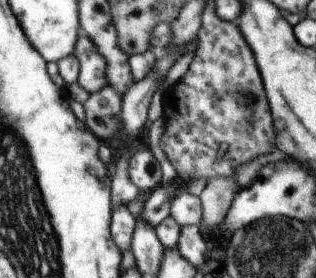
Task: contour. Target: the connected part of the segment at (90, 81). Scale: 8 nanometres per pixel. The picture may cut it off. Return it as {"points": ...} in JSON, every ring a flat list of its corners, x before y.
{"points":[[80,34,80,40,74,51,79,63,77,84,86,94,96,93,109,86,107,80,108,64,104,61,98,46,88,39,86,34]]}

